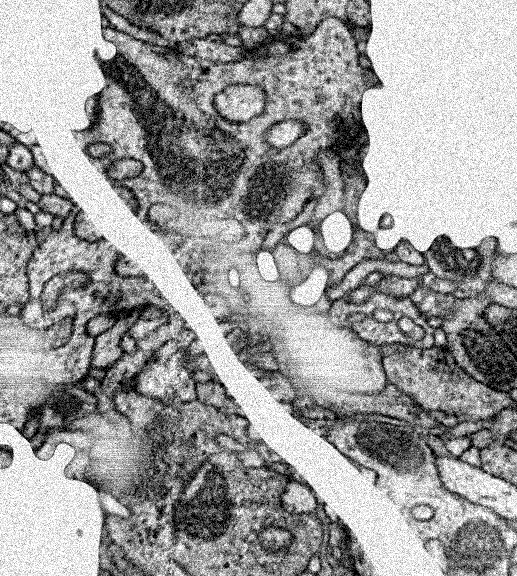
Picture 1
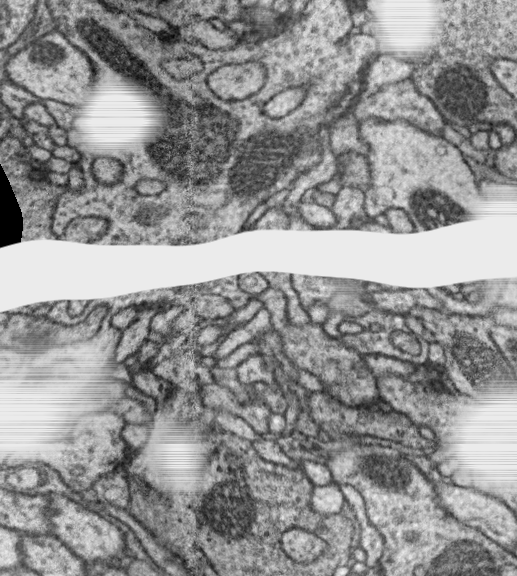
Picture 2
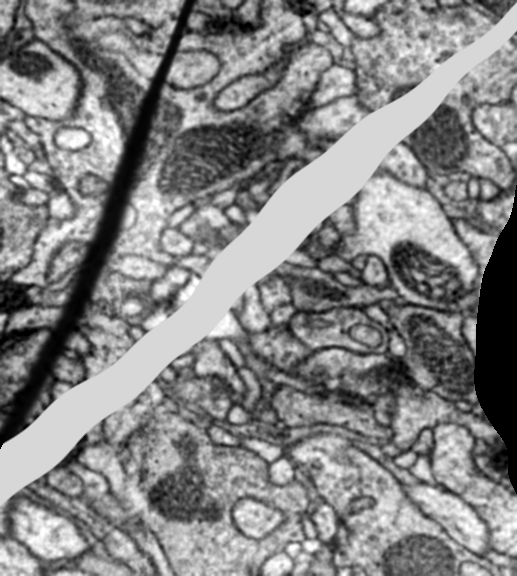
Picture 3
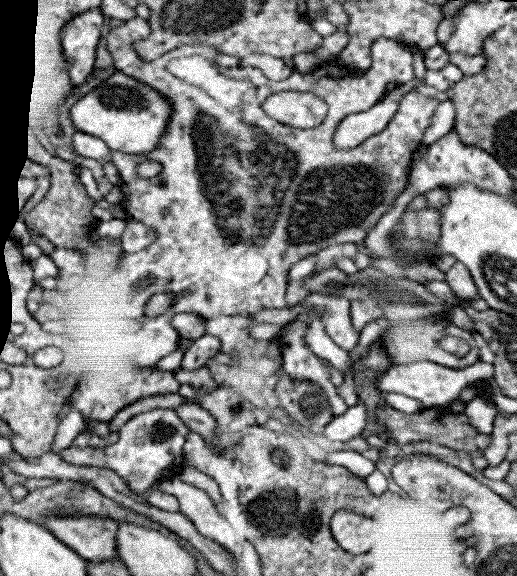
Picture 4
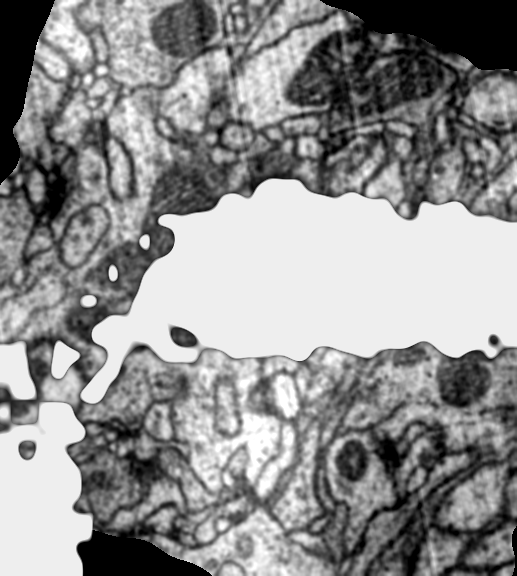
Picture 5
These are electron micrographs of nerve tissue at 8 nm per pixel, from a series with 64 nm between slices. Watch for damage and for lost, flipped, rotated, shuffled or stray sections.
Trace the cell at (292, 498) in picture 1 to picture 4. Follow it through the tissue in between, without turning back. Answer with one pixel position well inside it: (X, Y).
(378, 483)

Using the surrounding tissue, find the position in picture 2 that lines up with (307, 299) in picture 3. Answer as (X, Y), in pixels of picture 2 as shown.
(344, 303)

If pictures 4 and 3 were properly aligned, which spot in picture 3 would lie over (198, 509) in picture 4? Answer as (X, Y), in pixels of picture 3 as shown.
(100, 492)

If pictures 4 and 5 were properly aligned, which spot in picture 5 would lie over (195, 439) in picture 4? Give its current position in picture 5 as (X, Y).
(368, 431)

